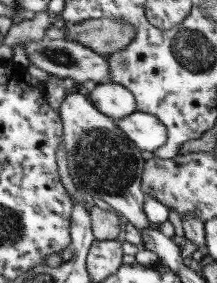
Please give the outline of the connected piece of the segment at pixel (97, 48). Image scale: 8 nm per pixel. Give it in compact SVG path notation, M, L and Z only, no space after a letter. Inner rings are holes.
M115 18L87 19L77 24L67 23L61 31L63 39L78 42L100 55L123 50L135 38L135 29L125 19Z

